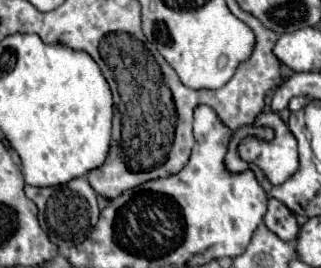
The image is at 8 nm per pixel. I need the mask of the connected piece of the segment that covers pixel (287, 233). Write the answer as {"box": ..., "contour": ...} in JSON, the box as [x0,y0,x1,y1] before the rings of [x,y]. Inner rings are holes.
{"box":[264,199,298,241],"contour":[[[268,199],[268,209],[264,215],[266,227],[278,235],[282,241],[294,241],[298,237],[298,223],[292,211],[276,199]]]}

